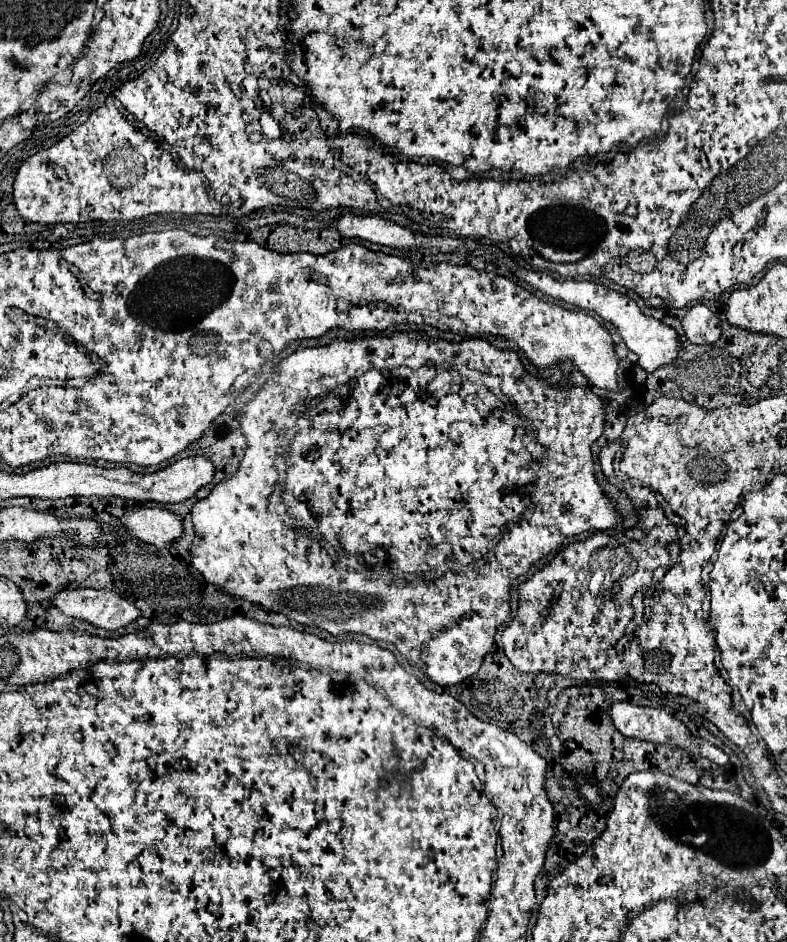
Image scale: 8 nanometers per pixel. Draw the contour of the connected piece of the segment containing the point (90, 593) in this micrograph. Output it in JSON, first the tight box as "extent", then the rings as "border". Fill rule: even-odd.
{"extent":[50,588,140,630],"border":[[[66,588],[50,598],[60,612],[72,618],[82,618],[96,626],[116,630],[130,624],[140,610],[112,590],[96,588]]]}

